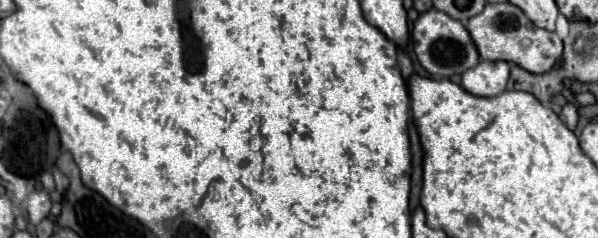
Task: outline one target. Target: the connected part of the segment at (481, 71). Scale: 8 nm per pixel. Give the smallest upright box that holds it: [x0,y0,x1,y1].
[462,60,510,96]

